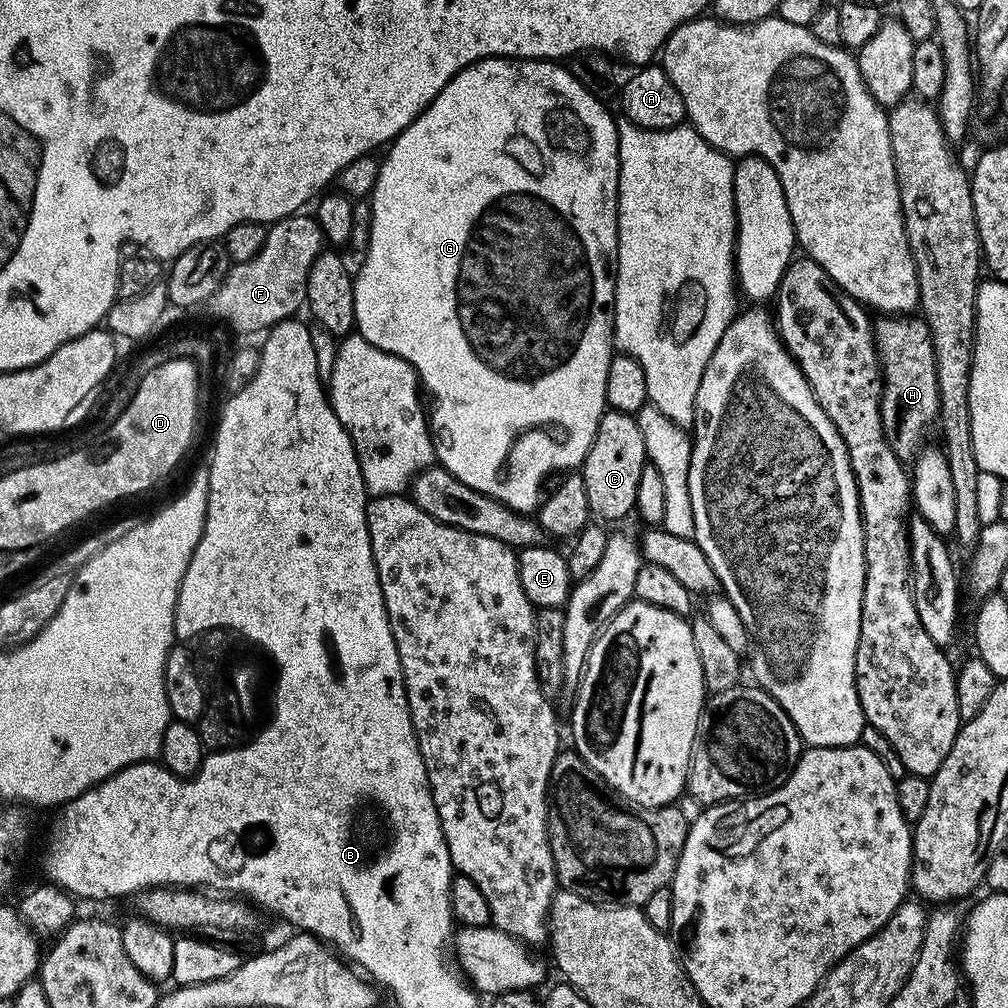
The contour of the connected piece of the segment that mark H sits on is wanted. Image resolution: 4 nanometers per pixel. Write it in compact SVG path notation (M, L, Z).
M884 314L879 319L874 324L874 335L882 373L880 413L884 439L900 461L908 462L921 451L928 427L931 424L933 427L940 419L934 342L930 338L930 326L926 326L926 322L919 315Z

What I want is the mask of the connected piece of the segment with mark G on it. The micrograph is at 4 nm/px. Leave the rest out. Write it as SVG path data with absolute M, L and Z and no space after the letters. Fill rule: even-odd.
M491 56L491 57L490 57L490 59L488 59L488 60L479 60L479 62L478 62L478 63L477 63L477 64L471 64L471 65L470 65L470 67L469 67L469 68L464 68L464 69L463 69L463 70L462 70L462 71L461 71L461 72L459 72L459 73L458 73L458 75L456 75L456 76L455 76L455 77L454 77L454 78L453 78L453 80L452 80L452 81L451 81L451 82L450 82L450 83L448 83L448 84L447 84L447 85L446 85L446 87L444 87L444 88L443 88L443 89L442 89L442 91L440 91L440 92L439 92L439 94L437 94L437 95L436 95L436 97L435 97L435 98L434 98L434 102L433 102L433 103L432 103L432 104L431 104L431 106L429 106L429 107L428 107L428 108L427 108L427 109L426 109L426 111L425 111L425 112L424 112L424 113L423 113L423 114L422 114L422 115L420 115L420 116L419 116L419 117L418 117L418 118L417 118L417 119L416 119L416 121L415 121L415 122L414 122L414 123L412 123L412 125L411 125L411 126L409 126L409 127L408 127L408 128L407 128L407 129L406 129L406 130L405 130L405 131L404 131L404 132L402 132L402 133L400 133L400 135L399 135L399 136L397 136L397 137L396 137L396 139L395 139L395 140L393 140L393 141L391 141L391 144L390 144L390 147L389 147L389 148L388 148L388 149L387 149L387 151L385 151L385 152L384 152L384 153L383 153L383 155L384 155L384 154L385 154L385 156L382 156L382 159L381 159L381 160L380 160L380 173L379 173L379 174L378 174L378 182L377 182L377 183L376 183L376 185L375 185L375 186L374 186L374 190L373 190L373 191L372 191L372 195L371 195L371 197L370 197L370 203L371 203L371 205L372 205L372 233L371 233L371 234L370 234L370 238L369 238L369 239L368 239L368 251L367 251L367 252L365 252L365 253L363 253L363 256L362 256L362 260L364 260L364 265L362 265L362 266L361 266L361 268L360 268L360 273L359 273L359 272L358 272L358 271L357 271L357 272L356 272L356 273L355 273L355 276L354 276L354 314L355 314L355 315L356 315L356 327L355 327L355 331L356 331L356 332L357 332L357 333L359 333L359 335L361 335L361 336L364 336L364 337L365 337L365 338L366 338L366 339L368 339L368 340L369 340L369 342L371 342L371 344L373 344L373 346L374 346L374 347L376 347L376 348L381 348L381 349L382 349L382 350L386 350L386 351L387 351L387 352L389 352L389 353L390 353L390 354L394 354L394 355L395 355L395 356L397 356L397 357L398 357L398 358L402 358L402 359L403 359L403 360L405 360L405 362L407 362L407 364L408 364L408 365L409 365L409 366L411 366L411 368L412 368L412 369L414 369L414 371L415 371L415 372L416 372L416 374L417 374L417 377L418 377L418 379L419 379L419 381L420 381L420 383L421 383L421 385L422 385L422 388L423 388L423 391L424 391L424 392L425 392L425 393L427 393L427 395L428 395L428 392L429 392L429 394L430 394L430 395L432 395L432 408L431 408L431 404L430 404L430 431L431 431L431 433L432 433L432 451L433 451L433 453L434 453L434 456L435 456L435 459L436 459L436 460L437 460L437 461L438 461L438 464L439 464L439 467L441 467L441 468L445 468L445 469L446 469L446 471L447 471L447 472L449 472L449 473L450 473L450 474L454 474L454 478L458 478L458 482L466 482L466 486L470 486L470 487L471 487L471 488L473 488L473 489L474 489L474 490L478 490L478 491L479 491L479 492L481 492L481 493L482 493L482 494L486 494L486 495L487 495L487 496L492 496L492 497L494 497L494 499L496 499L496 501L498 501L498 503L499 503L499 504L505 504L505 505L506 505L506 507L508 507L508 508L510 508L510 509L512 509L512 511L514 511L514 512L519 512L519 513L521 513L521 514L532 514L532 513L535 513L535 512L536 512L536 511L537 511L537 509L539 509L539 507L540 507L540 505L541 505L541 503L542 503L542 495L541 495L541 496L540 496L540 487L542 487L542 486L543 486L543 484L544 484L544 479L546 479L546 478L547 478L547 476L552 476L552 475L554 475L554 474L555 474L555 472L560 472L560 471L562 471L562 470L563 470L563 468L576 468L576 469L579 469L579 468L580 468L580 467L581 467L581 465L583 465L583 463L584 463L584 459L585 459L585 458L586 458L586 454L587 454L587 453L588 453L588 451L589 451L589 450L590 450L590 446L591 446L591 445L592 445L592 443L593 443L593 442L594 442L594 434L595 434L595 433L596 433L596 431L597 431L597 430L598 430L598 426L599 426L599 425L600 425L600 420L601 420L601 419L602 419L602 417L604 417L604 413L605 413L605 411L606 411L606 405L605 405L605 403L604 403L604 399L605 399L605 398L606 398L606 370L610 370L610 362L611 362L611 361L612 361L612 358L613 358L613 355L614 355L614 316L613 316L613 313L612 313L612 312L611 312L611 311L610 311L610 309L611 309L611 308L612 308L612 307L613 307L613 305L615 305L615 302L616 302L616 277L615 277L615 275L614 275L614 261L615 261L615 258L616 258L616 251L617 251L617 250L618 250L618 234L619 234L619 233L620 233L620 227L619 227L619 226L618 226L618 218L617 218L617 217L616 217L616 199L617 199L617 198L618 198L618 182L619 182L619 181L620 181L620 155L619 155L619 154L618 154L618 130L617 130L617 129L616 129L616 122L617 122L617 117L616 117L616 116L615 116L615 115L613 115L613 116L611 116L611 114L610 114L610 113L608 113L608 112L607 112L607 110L606 110L606 109L604 109L604 107L606 107L606 104L605 104L605 101L602 101L602 100L600 100L600 99L599 99L599 98L598 98L598 97L596 97L596 96L595 96L595 95L594 95L594 94L590 94L590 90L586 90L586 86L582 86L582 82L578 82L578 78L574 78L574 74L573 74L573 73L572 73L572 72L569 72L569 71L568 71L568 69L567 69L567 67L565 67L565 65L564 65L564 64L563 64L563 63L560 63L560 62L553 62L553 61L551 61L551 60L513 60L513 59L511 59L511 58L509 58L509 57L507 57L507 56Z

